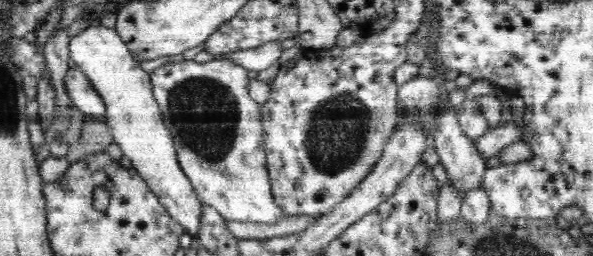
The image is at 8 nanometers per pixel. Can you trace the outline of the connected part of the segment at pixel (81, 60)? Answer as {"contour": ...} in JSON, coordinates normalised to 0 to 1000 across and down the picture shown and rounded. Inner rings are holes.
{"contour":[[[175,98],[145,105],[118,152],[118,227],[152,309],[152,324],[179,410],[179,480],[224,660],[245,703],[280,828],[322,926],[332,922],[341,852],[341,789],[320,699],[310,680],[293,578],[293,547],[275,480],[272,430],[258,379],[250,281],[226,234],[194,109]]]}

